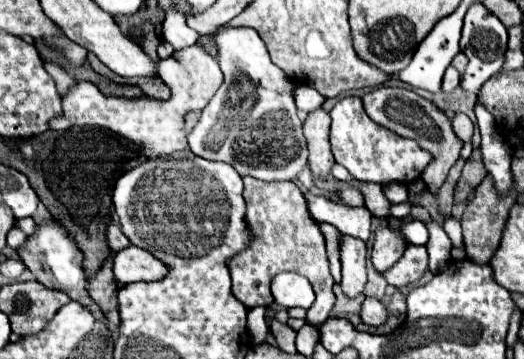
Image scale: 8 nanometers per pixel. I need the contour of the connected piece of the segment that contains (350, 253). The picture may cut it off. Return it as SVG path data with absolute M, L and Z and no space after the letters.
M348 234L340 236L340 262L342 262L342 290L346 296L356 298L364 292L366 284L366 260L368 246L366 242L352 238Z

